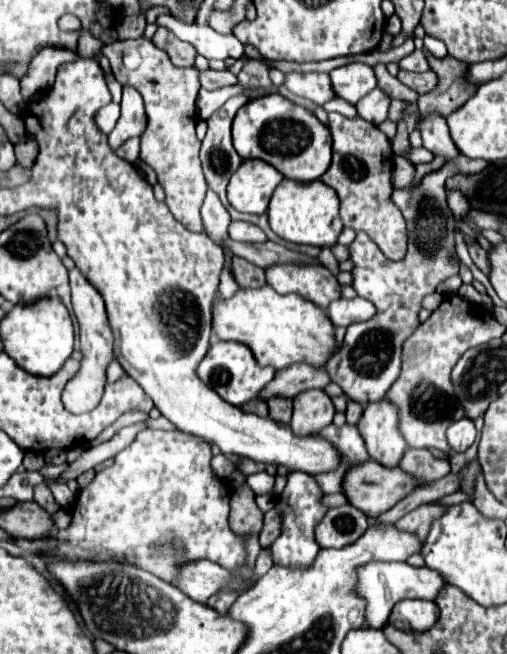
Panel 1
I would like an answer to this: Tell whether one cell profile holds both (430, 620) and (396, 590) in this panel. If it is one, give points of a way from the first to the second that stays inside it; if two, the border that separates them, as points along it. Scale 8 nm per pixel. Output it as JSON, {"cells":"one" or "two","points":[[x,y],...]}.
{"cells":"two","points":[[387,625],[387,621],[389,620],[390,614],[392,613],[392,610],[395,608],[395,605],[398,602],[407,599],[434,601]]}

